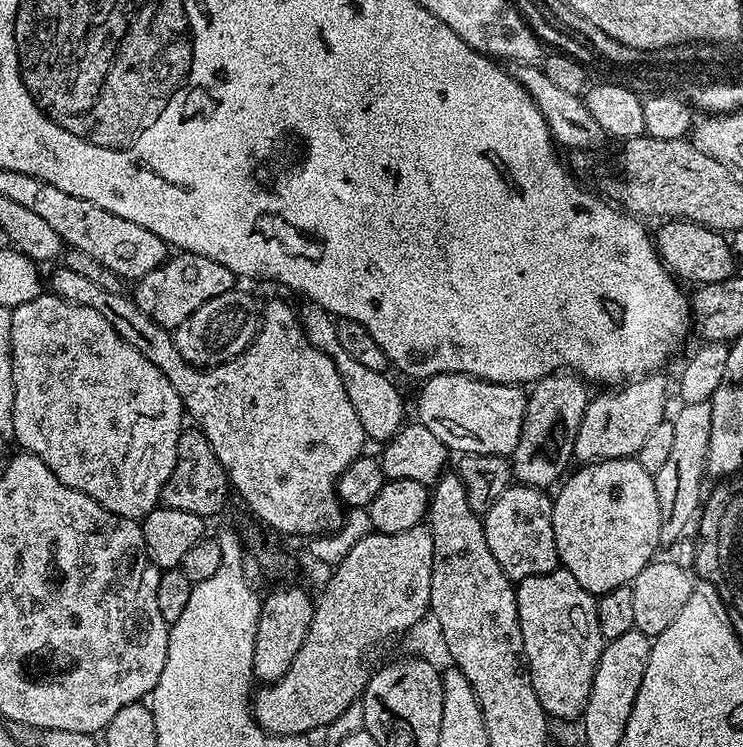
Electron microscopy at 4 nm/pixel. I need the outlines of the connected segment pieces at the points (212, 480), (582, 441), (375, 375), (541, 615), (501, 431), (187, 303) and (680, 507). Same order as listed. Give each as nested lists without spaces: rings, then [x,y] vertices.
[[[195,426],[185,427],[178,438],[178,450],[174,470],[170,478],[162,486],[160,504],[174,510],[186,510],[189,514],[198,514],[205,518],[211,518],[215,512],[224,508],[224,503],[230,496],[228,476],[224,473],[223,466],[218,462],[210,442],[201,434]]]
[[[645,374],[633,378],[623,386],[604,390],[601,396],[593,395],[586,406],[586,414],[582,414],[582,422],[578,426],[578,434],[574,442],[573,457],[580,462],[595,462],[597,460],[623,460],[635,457],[638,450],[642,450],[642,442],[666,418],[664,407],[668,404],[668,384],[660,374]]]
[[[308,302],[299,309],[300,323],[304,325],[306,338],[318,350],[322,350],[338,366],[338,374],[342,374],[342,386],[346,386],[346,394],[354,405],[354,414],[358,414],[358,422],[362,422],[362,430],[369,441],[387,442],[399,428],[404,427],[404,396],[396,389],[394,381],[383,371],[370,370],[360,365],[354,357],[339,345],[338,334],[332,313]]]
[[[561,566],[550,574],[534,574],[534,578],[521,580],[515,585],[515,589],[524,656],[528,660],[528,673],[532,679],[534,694],[538,694],[542,710],[553,721],[583,717],[594,682],[594,670],[598,670],[598,658],[602,658],[606,641],[618,638],[634,628],[634,594],[631,587],[615,588],[597,599],[592,593],[582,590],[574,574]]]
[[[447,372],[430,376],[419,385],[420,397],[416,400],[418,422],[426,426],[435,436],[442,438],[444,445],[456,454],[494,454],[511,457],[518,446],[522,432],[522,422],[526,414],[528,397],[523,387],[515,384],[491,384],[466,374]]]
[[[177,251],[169,255],[168,260],[162,266],[150,270],[140,280],[135,281],[131,299],[136,301],[138,310],[146,314],[158,326],[174,330],[198,310],[198,306],[206,306],[210,298],[218,298],[218,294],[226,294],[237,287],[238,278],[222,262],[214,262],[214,258],[206,258],[202,254]]]
[[[706,403],[684,404],[680,408],[672,418],[674,439],[669,459],[660,470],[653,473],[655,494],[658,497],[659,540],[663,547],[679,543],[689,520],[693,521],[699,511],[702,502],[700,488],[704,486],[702,476],[705,470],[702,458],[712,424],[712,414],[708,413]]]

